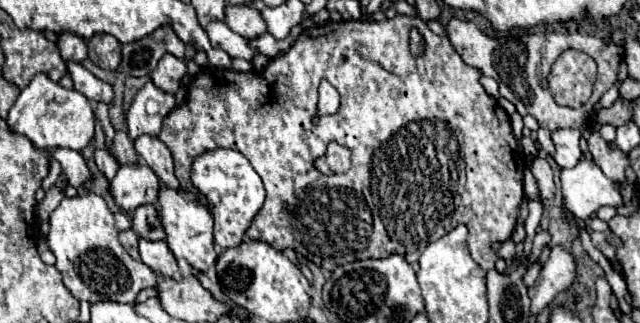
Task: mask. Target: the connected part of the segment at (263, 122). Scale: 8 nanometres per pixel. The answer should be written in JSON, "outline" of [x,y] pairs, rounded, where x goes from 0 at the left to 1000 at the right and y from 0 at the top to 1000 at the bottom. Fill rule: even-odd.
{"outline":[[[619,50],[613,62],[597,62],[572,68],[559,65],[511,65],[505,74],[492,74],[488,87],[478,87],[466,124],[459,130],[459,142],[441,167],[422,186],[422,198],[403,229],[403,223],[363,223],[363,217],[341,217],[341,211],[316,211],[313,229],[297,254],[294,266],[294,297],[291,297],[291,322],[275,328],[253,378],[253,409],[247,415],[247,427],[266,458],[269,489],[272,489],[272,533],[275,551],[281,557],[284,588],[291,588],[297,607],[303,607],[313,632],[319,632],[319,613],[303,588],[303,576],[297,570],[297,508],[306,483],[313,483],[322,464],[334,464],[334,458],[359,458],[359,464],[372,464],[378,477],[388,483],[388,495],[394,502],[397,526],[406,539],[413,576],[416,576],[416,625],[409,638],[409,650],[403,656],[403,669],[397,675],[394,700],[388,706],[388,737],[394,743],[409,743],[434,774],[444,768],[456,768],[463,780],[469,780],[472,793],[478,793],[484,811],[491,811],[500,830],[509,836],[522,836],[522,824],[531,824],[538,811],[553,811],[553,805],[572,805],[572,799],[603,799],[609,786],[641,786],[650,774],[663,774],[672,749],[691,737],[694,724],[700,724],[703,712],[709,712],[716,693],[725,693],[731,706],[731,762],[734,762],[734,786],[738,799],[756,830],[766,836],[772,830],[775,811],[775,774],[769,774],[769,749],[788,749],[800,731],[800,712],[806,700],[809,681],[809,650],[813,632],[819,619],[819,582],[816,582],[816,551],[819,551],[819,471],[813,471],[813,452],[806,440],[806,427],[800,421],[800,390],[795,356],[778,328],[775,303],[769,303],[759,291],[756,266],[750,260],[750,223],[731,198],[725,198],[719,186],[719,173],[709,161],[709,149],[703,142],[703,124],[697,111],[684,111],[678,99],[672,99],[672,87],[666,80],[666,68],[659,68],[653,50]],[[650,80],[656,111],[663,118],[663,161],[656,173],[647,173],[641,155],[641,87]],[[500,248],[513,248],[531,291],[531,341],[528,353],[519,359],[500,359],[497,384],[491,384],[491,359],[494,359],[494,322],[497,322],[497,260]],[[663,272],[666,272],[666,297],[678,297],[678,334],[684,334],[684,359],[691,359],[691,372],[678,372],[678,359],[663,359],[663,341],[669,341],[663,328]],[[628,396],[628,427],[613,427],[622,402]],[[516,440],[528,440],[534,452],[541,452],[550,477],[550,514],[544,533],[538,539],[500,539],[488,502],[500,483],[506,483],[509,458]]]}

